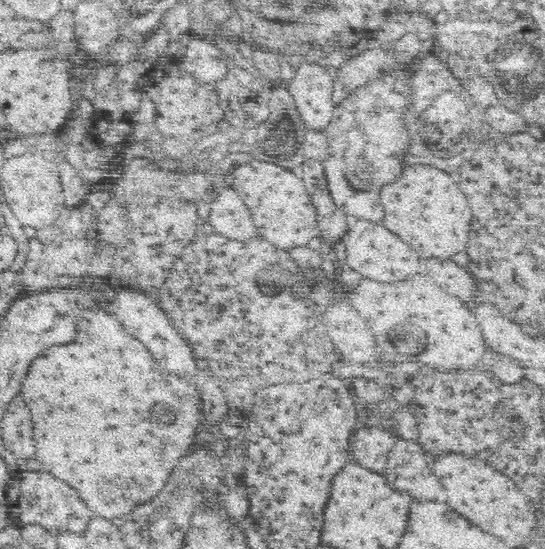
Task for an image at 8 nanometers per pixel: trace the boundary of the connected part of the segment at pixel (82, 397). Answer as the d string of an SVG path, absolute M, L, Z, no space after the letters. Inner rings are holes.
M94 308L87 310L85 313L86 319L78 319L78 321L88 321L88 323L82 327L80 335L78 335L78 339L76 339L74 343L58 345L58 347L49 346L50 349L46 348L44 353L36 355L34 361L32 361L32 365L28 367L28 373L26 373L24 381L22 381L20 395L24 397L24 403L26 403L28 409L30 409L30 417L32 417L32 425L34 425L36 461L44 467L45 472L50 472L58 479L66 481L68 485L72 485L78 497L88 505L88 509L92 509L92 511L96 511L96 513L100 513L100 515L104 515L104 517L108 515L108 518L112 518L123 525L136 514L142 512L146 508L146 505L151 505L156 499L161 497L165 491L160 491L160 493L156 493L156 491L164 485L166 475L172 473L172 475L168 477L168 483L164 485L164 489L168 489L171 484L170 481L173 482L175 480L174 477L177 475L174 475L174 473L179 473L187 467L194 454L202 447L202 443L200 443L200 441L202 441L202 437L200 437L200 431L202 431L202 429L200 429L200 425L204 423L204 417L201 413L201 399L196 383L189 382L185 377L171 374L166 370L156 371L156 369L160 369L161 365L152 359L150 352L140 341L134 339L124 331L122 331L122 333L120 333L120 331L112 333L114 323L110 323L110 321L114 321L115 319L115 316L112 317L112 315L114 315L113 313L95 310ZM138 375L140 375L140 385L120 385L120 383L132 383L132 379L138 379ZM178 459L180 459L180 467L178 467L178 471L174 471L172 467L176 465Z

